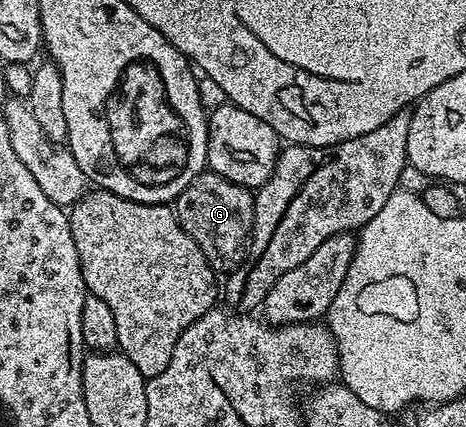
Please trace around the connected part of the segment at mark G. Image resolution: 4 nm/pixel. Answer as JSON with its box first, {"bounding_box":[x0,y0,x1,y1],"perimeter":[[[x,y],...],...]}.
{"bounding_box":[175,172,255,272],"perimeter":[[[212,172],[195,176],[175,199],[175,213],[183,232],[199,244],[213,271],[232,272],[246,257],[247,243],[253,232],[254,201],[255,194],[250,187],[240,186]]]}

